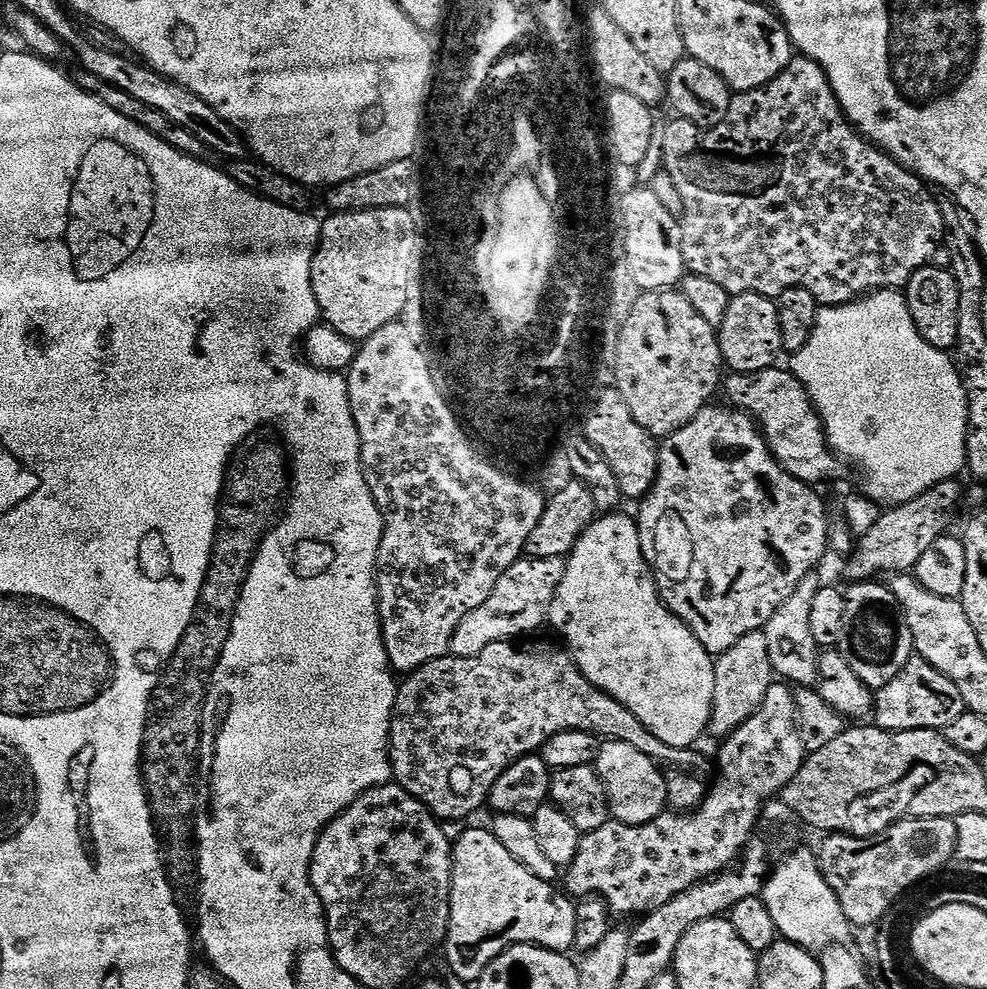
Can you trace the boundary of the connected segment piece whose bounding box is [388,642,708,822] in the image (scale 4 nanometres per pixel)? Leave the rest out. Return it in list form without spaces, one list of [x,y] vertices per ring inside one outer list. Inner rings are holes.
[[[501,642],[486,646],[486,650],[482,650],[482,654],[478,654],[474,658],[458,658],[449,654],[438,658],[434,662],[426,662],[426,666],[422,666],[417,672],[405,675],[402,683],[397,687],[396,708],[392,711],[392,730],[388,745],[388,759],[392,762],[392,774],[395,783],[406,789],[415,800],[421,800],[437,820],[441,822],[464,820],[467,816],[474,815],[480,807],[485,807],[488,804],[488,795],[492,793],[494,782],[498,782],[498,778],[515,760],[539,753],[543,749],[544,743],[550,738],[554,738],[554,734],[566,730],[582,730],[583,732],[589,732],[591,736],[603,738],[604,740],[630,742],[630,746],[634,746],[634,750],[642,750],[642,754],[646,754],[662,766],[669,764],[667,767],[672,770],[679,770],[689,774],[704,774],[704,771],[707,770],[707,758],[702,753],[696,752],[695,747],[675,748],[674,746],[666,746],[666,742],[654,738],[654,734],[650,734],[650,730],[646,730],[646,726],[642,726],[642,722],[638,722],[638,718],[634,718],[634,714],[630,714],[630,710],[626,710],[626,706],[622,706],[622,702],[618,702],[613,696],[591,684],[581,674],[579,666],[576,665],[575,660],[567,651],[527,652],[526,649],[515,648],[514,645],[515,643],[512,642]]]

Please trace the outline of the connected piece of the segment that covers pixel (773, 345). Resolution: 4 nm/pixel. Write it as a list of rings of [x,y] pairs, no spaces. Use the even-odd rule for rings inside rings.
[[[758,294],[732,297],[726,318],[718,329],[720,354],[732,372],[757,372],[773,367],[782,356],[782,334],[775,299]]]

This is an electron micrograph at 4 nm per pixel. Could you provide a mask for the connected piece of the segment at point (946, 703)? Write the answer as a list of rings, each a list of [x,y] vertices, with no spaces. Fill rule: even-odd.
[[[914,658],[906,662],[902,674],[894,678],[894,682],[886,682],[874,696],[874,724],[875,727],[891,732],[902,730],[926,730],[935,728],[943,730],[958,718],[958,714],[965,712],[962,694],[958,694],[958,686],[946,678],[930,662]]]

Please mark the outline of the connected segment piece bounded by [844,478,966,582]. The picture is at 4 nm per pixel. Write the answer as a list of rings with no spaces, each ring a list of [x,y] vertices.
[[[956,478],[943,480],[930,490],[918,494],[918,498],[881,511],[874,526],[858,536],[856,549],[844,568],[849,576],[847,579],[852,582],[875,581],[877,578],[911,573],[922,554],[926,554],[926,550],[930,550],[930,546],[934,546],[934,542],[938,542],[938,538],[951,529],[948,527],[956,516],[956,507],[960,499],[966,496],[966,492],[960,489],[960,482]]]

